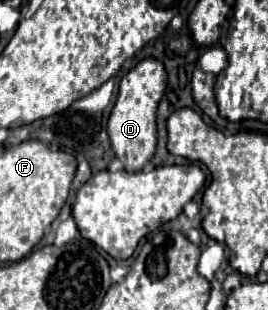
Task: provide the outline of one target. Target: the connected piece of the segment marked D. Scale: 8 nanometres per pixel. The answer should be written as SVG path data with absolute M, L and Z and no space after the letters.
M152 57L142 59L120 81L118 99L108 119L108 135L112 151L122 159L128 173L142 171L142 167L152 159L156 151L156 109L166 91L166 83L168 77L162 61Z

